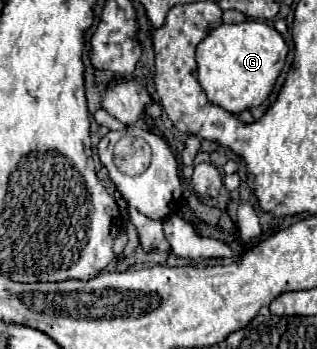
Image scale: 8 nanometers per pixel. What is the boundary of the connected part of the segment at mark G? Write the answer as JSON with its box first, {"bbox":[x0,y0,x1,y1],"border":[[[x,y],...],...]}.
{"bbox":[197,20,287,114],"border":[[[245,20],[239,24],[221,22],[217,28],[211,28],[197,46],[197,80],[215,106],[239,114],[267,100],[287,52],[283,36],[261,20]]]}

